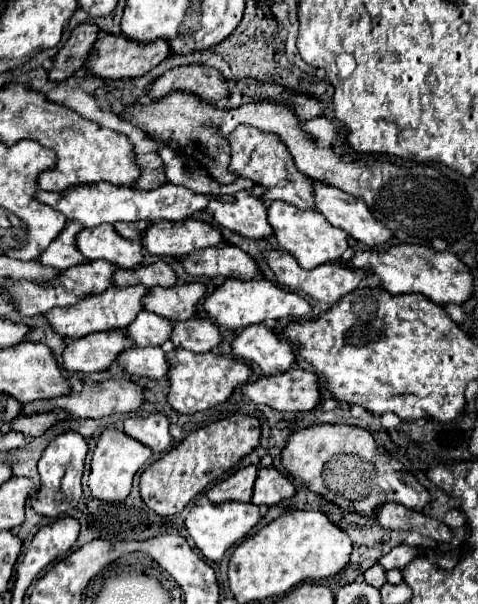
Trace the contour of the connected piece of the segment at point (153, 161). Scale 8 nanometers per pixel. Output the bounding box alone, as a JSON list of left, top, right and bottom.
[133,153,167,191]

